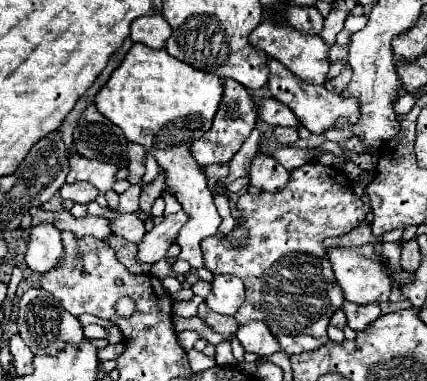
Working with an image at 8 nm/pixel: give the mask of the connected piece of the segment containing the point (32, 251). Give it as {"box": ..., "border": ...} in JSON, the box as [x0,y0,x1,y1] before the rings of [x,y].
{"box":[26,224,64,274],"border":[[[40,224],[32,228],[30,242],[26,250],[26,264],[36,274],[46,274],[62,262],[64,250],[60,232],[50,224]]]}

